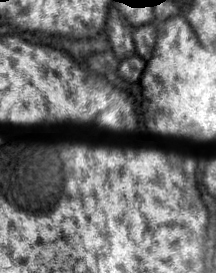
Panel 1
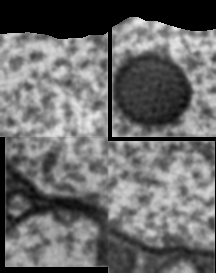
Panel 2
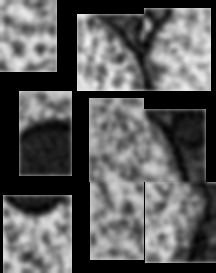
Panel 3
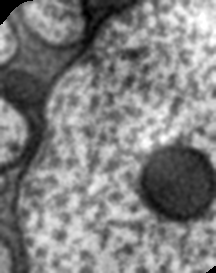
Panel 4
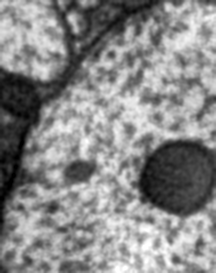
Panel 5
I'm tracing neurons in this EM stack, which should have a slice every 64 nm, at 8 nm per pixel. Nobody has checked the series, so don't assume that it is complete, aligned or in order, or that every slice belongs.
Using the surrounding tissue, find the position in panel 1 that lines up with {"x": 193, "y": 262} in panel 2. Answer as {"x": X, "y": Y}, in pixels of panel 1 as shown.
{"x": 210, "y": 193}

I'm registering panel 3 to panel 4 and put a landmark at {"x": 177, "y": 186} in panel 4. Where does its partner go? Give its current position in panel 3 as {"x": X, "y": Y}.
{"x": 46, "y": 154}

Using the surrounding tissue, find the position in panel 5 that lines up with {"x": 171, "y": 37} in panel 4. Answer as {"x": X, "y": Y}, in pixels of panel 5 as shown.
{"x": 53, "y": 246}

